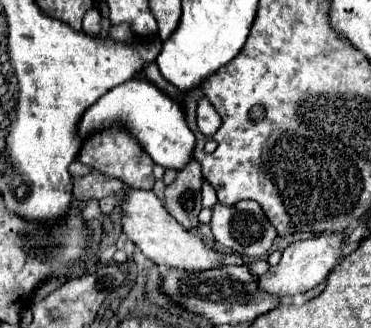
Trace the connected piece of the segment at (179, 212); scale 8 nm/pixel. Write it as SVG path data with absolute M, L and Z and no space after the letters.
M192 159L182 171L178 171L174 183L166 187L164 207L184 229L198 227L198 213L202 209L202 181L202 167Z

